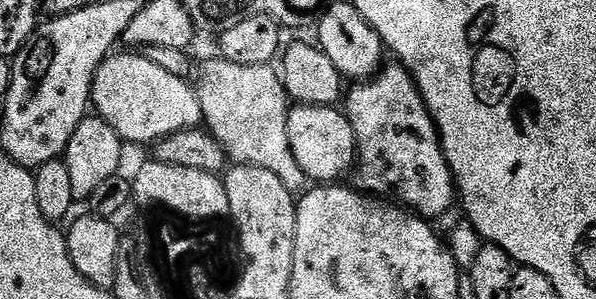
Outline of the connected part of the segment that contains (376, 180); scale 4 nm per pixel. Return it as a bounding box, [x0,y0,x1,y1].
[344,65,455,220]

